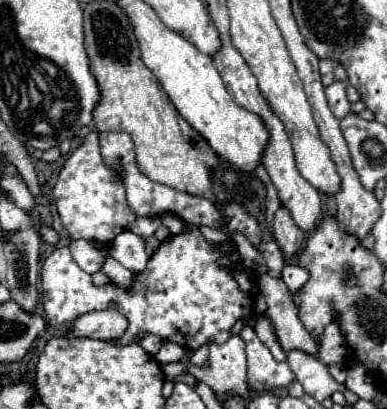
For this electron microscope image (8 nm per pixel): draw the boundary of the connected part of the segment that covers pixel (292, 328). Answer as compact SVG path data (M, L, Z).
M260 275L258 285L260 285L260 293L266 297L268 303L264 317L272 323L276 339L282 345L282 349L284 351L300 349L304 353L316 355L318 345L314 343L312 335L308 335L306 327L298 319L298 307L294 305L284 281L272 275Z

